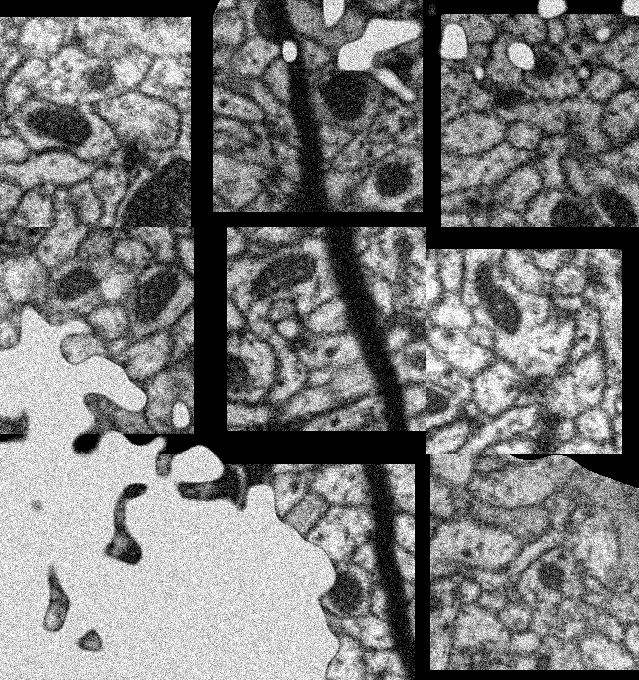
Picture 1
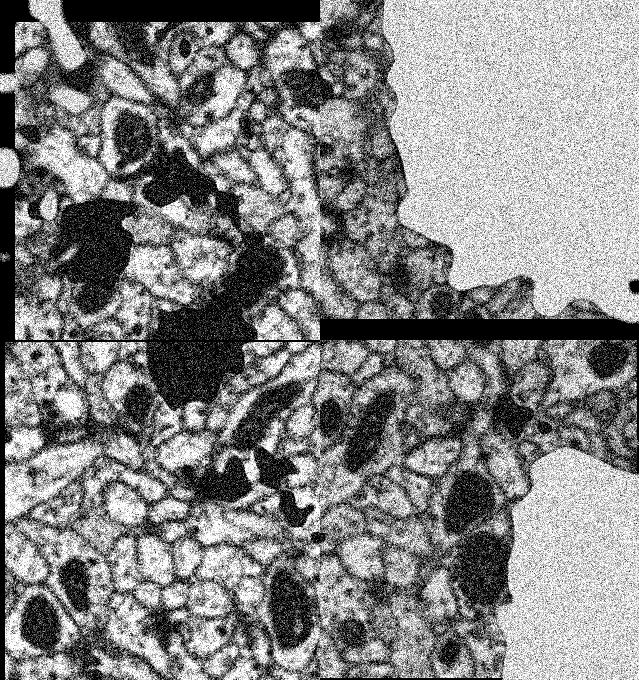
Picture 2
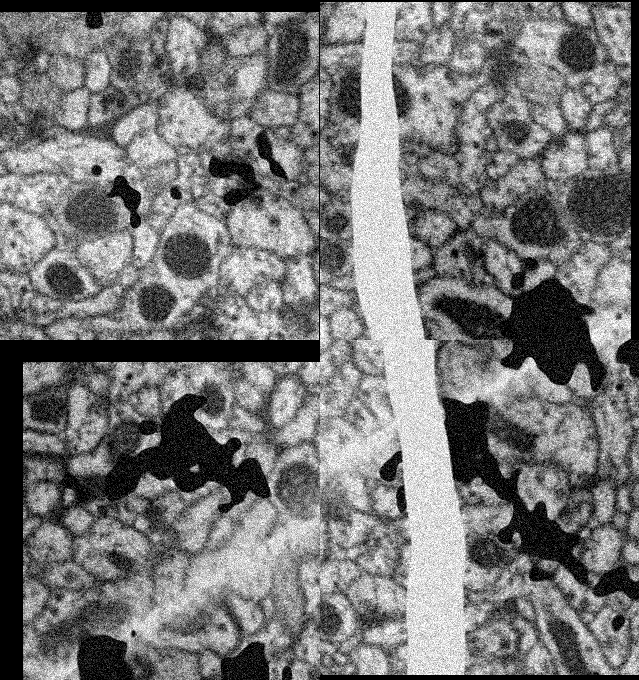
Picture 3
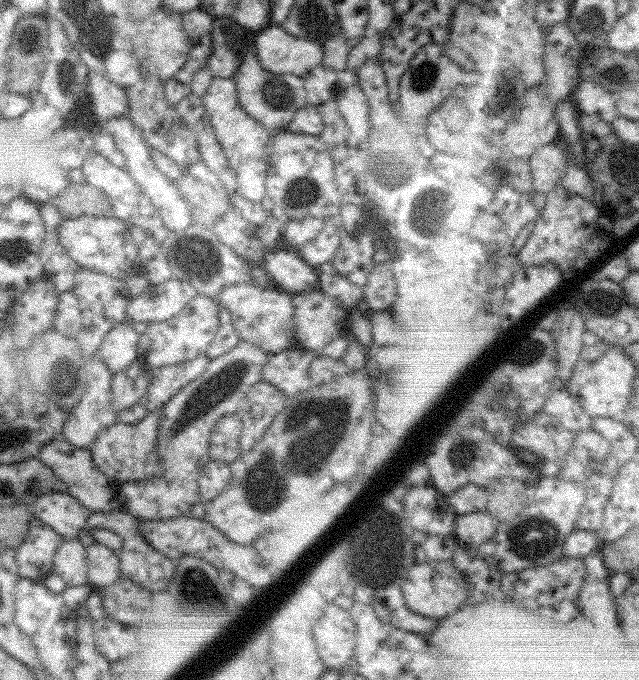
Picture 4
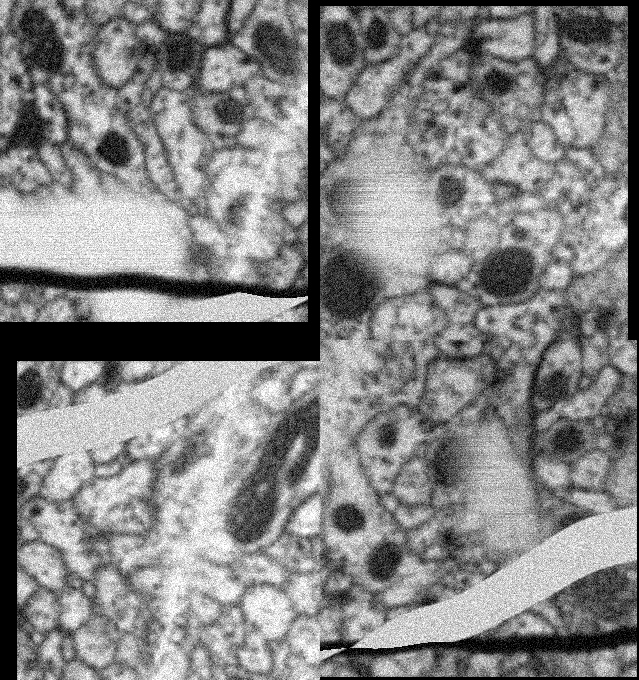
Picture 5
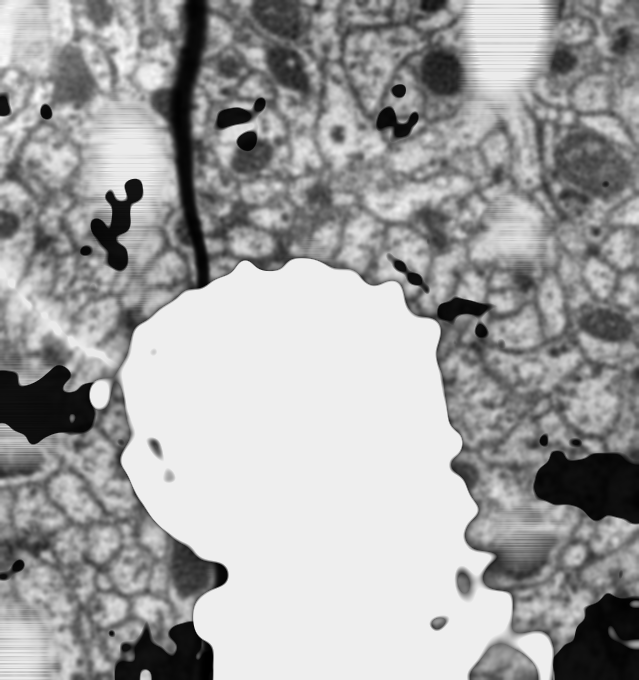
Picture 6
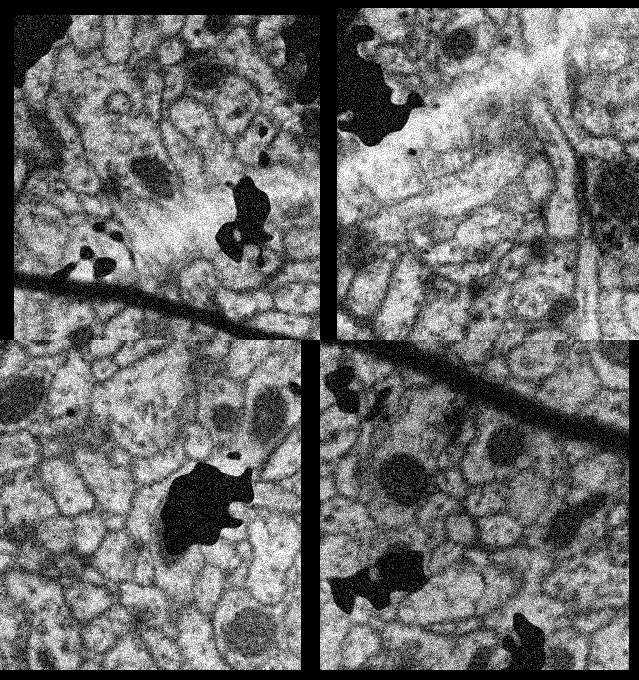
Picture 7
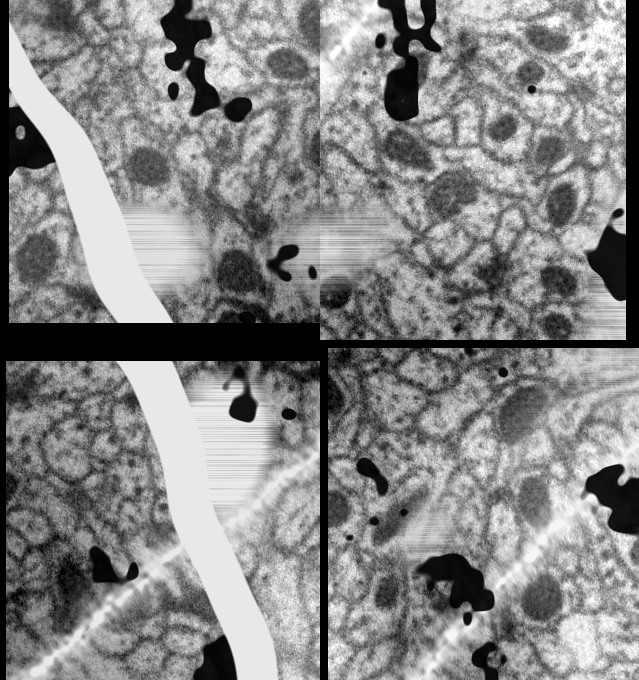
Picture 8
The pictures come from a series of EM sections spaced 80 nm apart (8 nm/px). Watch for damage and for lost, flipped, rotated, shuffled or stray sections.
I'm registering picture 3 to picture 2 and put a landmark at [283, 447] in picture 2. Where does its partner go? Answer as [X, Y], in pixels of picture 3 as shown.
[527, 398]

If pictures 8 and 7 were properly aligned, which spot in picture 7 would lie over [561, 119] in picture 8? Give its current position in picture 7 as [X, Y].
[178, 97]

